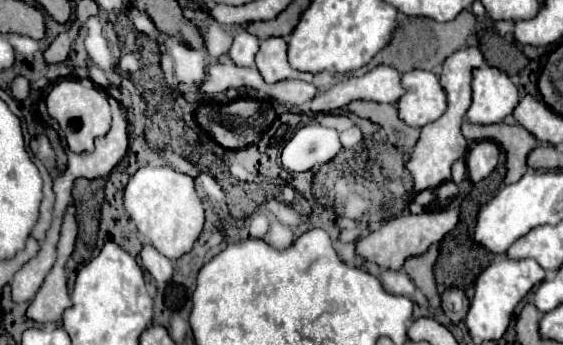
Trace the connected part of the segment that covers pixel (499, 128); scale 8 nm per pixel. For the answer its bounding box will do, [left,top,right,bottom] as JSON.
[461,119,535,185]

